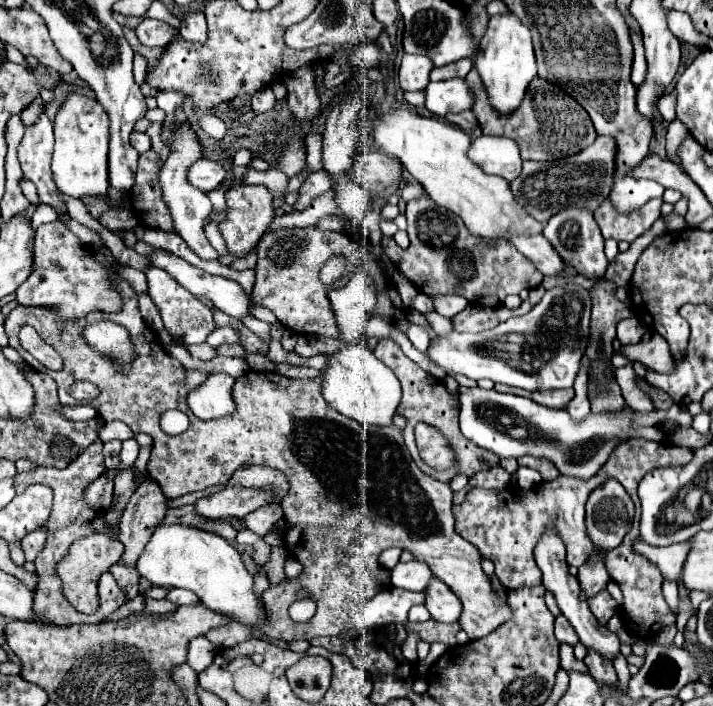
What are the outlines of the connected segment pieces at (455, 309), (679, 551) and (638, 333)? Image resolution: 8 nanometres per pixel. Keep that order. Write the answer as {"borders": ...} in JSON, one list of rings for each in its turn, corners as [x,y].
{"borders":[[[[440,296],[434,300],[434,306],[438,314],[452,318],[464,310],[464,298],[462,296]]],[[[636,540],[634,542],[634,550],[640,552],[640,554],[644,554],[646,558],[650,558],[652,562],[656,562],[656,566],[660,568],[660,572],[662,572],[664,578],[678,582],[684,558],[688,556],[688,542],[656,548],[656,546],[648,546],[642,540]]],[[[634,316],[626,318],[624,322],[618,322],[618,340],[622,344],[636,344],[636,342],[640,342],[644,330],[646,330],[646,326],[640,324],[638,318],[634,318]]]]}

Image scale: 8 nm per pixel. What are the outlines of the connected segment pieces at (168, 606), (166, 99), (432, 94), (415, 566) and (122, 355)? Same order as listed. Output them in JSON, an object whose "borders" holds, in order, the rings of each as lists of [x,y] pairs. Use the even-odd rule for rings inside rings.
{"borders":[[[[146,598],[146,612],[150,612],[150,614],[170,614],[170,612],[174,612],[178,606],[176,604],[172,604],[172,602],[168,602],[166,598],[164,600],[152,600],[152,598]]],[[[158,92],[156,94],[158,108],[162,108],[166,112],[166,122],[164,124],[168,124],[168,120],[174,116],[174,110],[182,104],[182,100],[184,100],[184,96],[182,94],[174,94],[174,92]]],[[[464,78],[430,82],[426,86],[426,108],[436,116],[446,116],[448,112],[464,112],[474,106],[472,88]]],[[[410,560],[410,562],[400,562],[396,568],[392,568],[392,586],[420,592],[428,586],[428,582],[434,578],[432,570],[428,568],[426,562]]],[[[96,322],[88,324],[84,332],[84,340],[94,348],[104,354],[110,354],[110,358],[120,366],[126,366],[134,360],[134,348],[132,340],[120,324],[114,322]]]]}

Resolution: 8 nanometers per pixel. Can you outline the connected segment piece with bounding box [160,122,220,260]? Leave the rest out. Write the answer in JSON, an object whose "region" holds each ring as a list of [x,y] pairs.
{"region":[[[190,122],[182,124],[176,128],[176,132],[172,134],[170,138],[170,154],[166,158],[166,164],[160,172],[160,184],[162,184],[162,192],[164,192],[164,202],[168,204],[170,212],[172,212],[172,218],[174,218],[174,228],[176,232],[186,240],[186,244],[200,256],[200,258],[206,258],[206,260],[216,260],[220,258],[218,252],[210,246],[206,234],[204,234],[204,220],[206,216],[212,212],[212,204],[208,200],[208,196],[200,190],[196,190],[190,182],[188,182],[188,168],[198,160],[202,158],[202,144],[200,144],[200,138],[196,134],[196,130],[192,128]]]}

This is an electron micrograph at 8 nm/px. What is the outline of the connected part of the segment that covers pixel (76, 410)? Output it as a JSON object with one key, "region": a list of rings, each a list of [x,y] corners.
{"region":[[[60,406],[60,416],[80,422],[80,420],[92,420],[98,416],[98,412],[92,406]]]}

